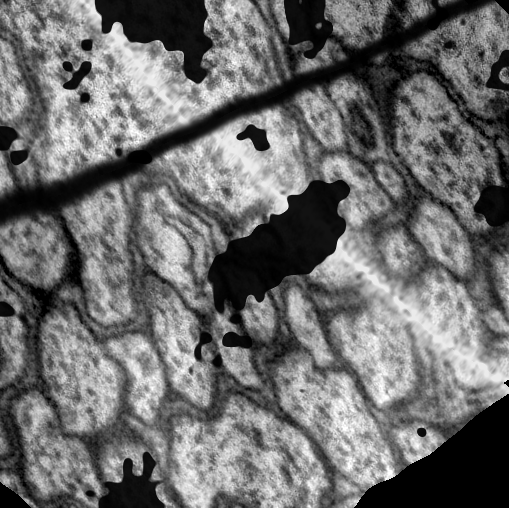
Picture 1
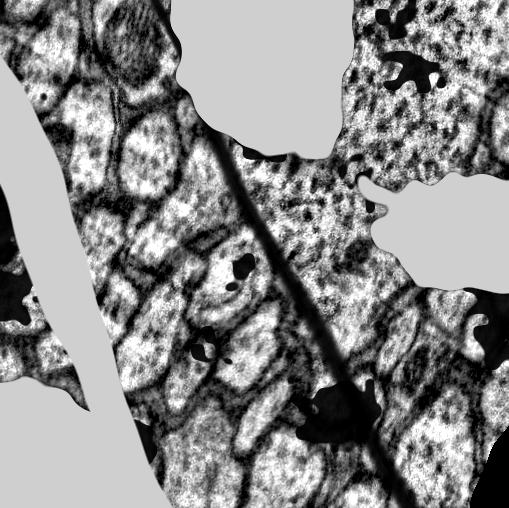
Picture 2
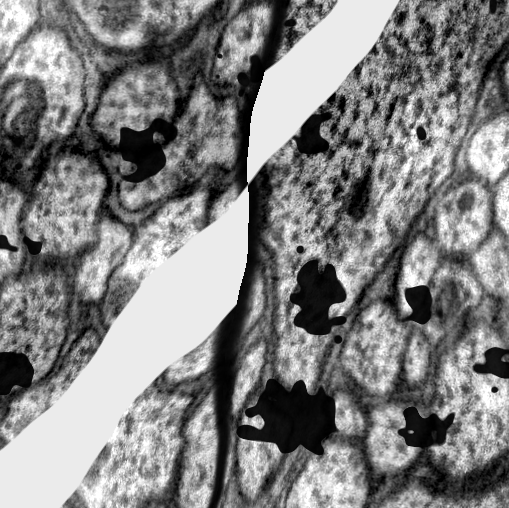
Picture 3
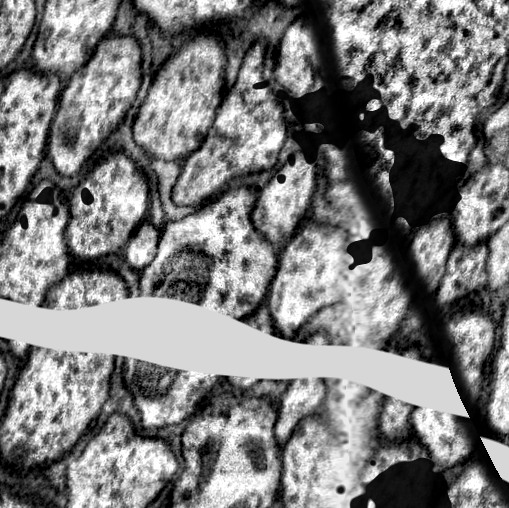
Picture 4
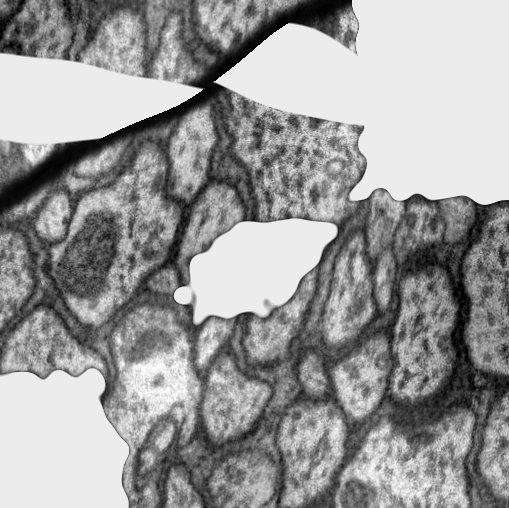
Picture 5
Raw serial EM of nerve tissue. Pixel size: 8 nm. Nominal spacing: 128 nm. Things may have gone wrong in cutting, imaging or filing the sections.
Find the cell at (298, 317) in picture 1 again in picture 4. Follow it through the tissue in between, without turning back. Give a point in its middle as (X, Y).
(301, 400)

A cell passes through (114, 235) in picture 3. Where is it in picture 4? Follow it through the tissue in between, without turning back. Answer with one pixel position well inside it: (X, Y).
(141, 249)

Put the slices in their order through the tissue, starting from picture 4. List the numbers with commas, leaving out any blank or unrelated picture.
4, 5, 3, 2, 1

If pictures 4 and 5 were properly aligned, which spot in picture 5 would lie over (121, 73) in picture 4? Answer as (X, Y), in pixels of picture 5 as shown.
(53, 12)

